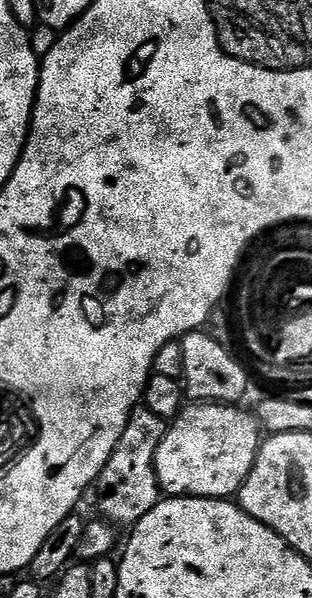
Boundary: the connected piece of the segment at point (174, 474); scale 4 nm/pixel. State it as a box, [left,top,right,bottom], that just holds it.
[156,402,262,500]

